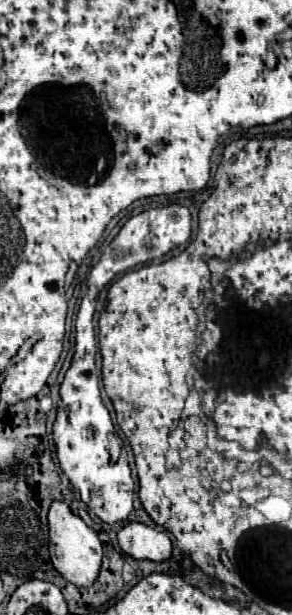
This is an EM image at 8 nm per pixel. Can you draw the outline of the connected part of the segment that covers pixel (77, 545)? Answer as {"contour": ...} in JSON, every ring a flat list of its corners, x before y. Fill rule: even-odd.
{"contour":[[54,501,48,511,48,525,50,525,50,561,54,569,72,585,90,587,100,571,102,563,102,543,98,535,70,511,64,501]]}

